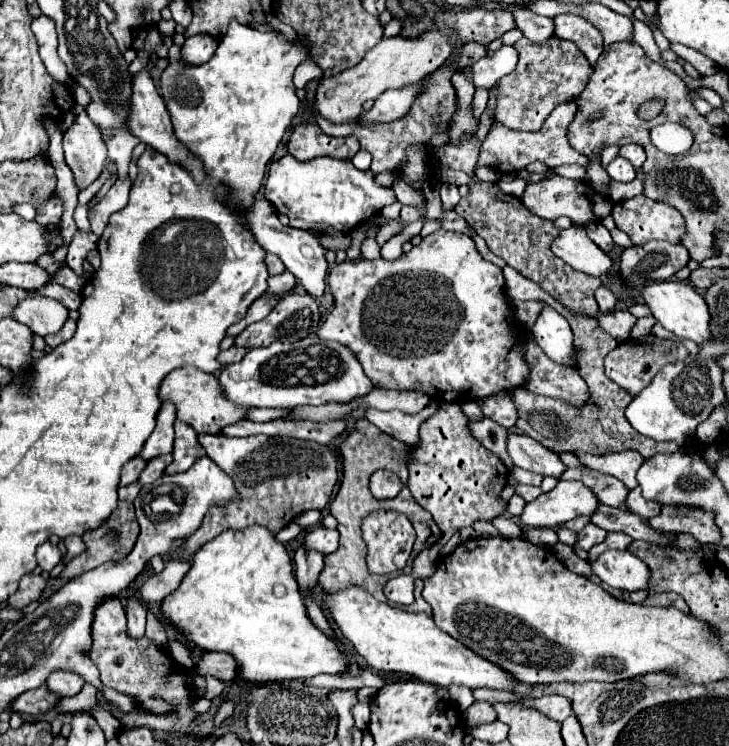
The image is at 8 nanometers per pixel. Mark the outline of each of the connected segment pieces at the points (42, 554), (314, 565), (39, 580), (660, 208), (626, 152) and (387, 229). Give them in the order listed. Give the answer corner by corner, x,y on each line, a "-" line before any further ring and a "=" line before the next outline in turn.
43,542
39,548
37,548
37,560
39,560
39,566
43,570
53,570
59,562
61,562
61,550
57,546
53,546
51,542
=
299,546
295,556
295,568
297,568
297,582
301,592
305,594
305,590
317,586
317,576
323,570
323,554
321,552
307,552
307,548
=
35,574
23,576
19,582
19,590
9,598
9,606
19,610
25,608
29,602
41,598
45,586
47,586
47,580
43,576
35,576
=
635,196
621,200
613,206
613,220
633,244
645,244
649,240
667,240
679,244
683,236
683,216
669,204
=
627,144
627,146
621,146
621,156
625,156
635,168
639,168
646,160
646,154
644,149
639,144
=
389,220
389,222
379,230
377,242
379,242
379,244
385,244
397,230
399,230
399,220

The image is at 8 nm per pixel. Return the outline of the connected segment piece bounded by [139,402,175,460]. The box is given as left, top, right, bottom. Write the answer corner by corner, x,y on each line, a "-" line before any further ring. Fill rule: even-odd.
163,402
159,414
157,414
157,428
155,432
147,438
143,450
141,450
141,458
151,460
155,456
161,454
169,454
173,450
173,422
175,422
175,404
173,402

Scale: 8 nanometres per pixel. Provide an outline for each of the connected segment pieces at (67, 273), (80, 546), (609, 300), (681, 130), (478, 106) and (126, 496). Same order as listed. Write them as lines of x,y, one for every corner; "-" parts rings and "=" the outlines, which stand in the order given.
63,266
59,272
55,272
53,282
63,284
65,288
69,288
69,290
73,290
73,292
77,292
77,294
81,294
81,292
83,292
83,286
85,286
85,280
79,278
79,276
77,276
71,268
67,268
67,266
=
69,536
69,538
65,538
65,546
67,546
67,556
63,558
65,562
69,562
73,556
85,552
85,544
83,544
81,536
=
601,286
595,292
595,298
597,298
597,304
599,304
601,312
609,312
609,310
615,308
615,296
613,296
613,292
607,286
=
665,122
651,128
651,144
665,154
685,154
693,144
693,134
683,124
=
476,89
472,101
472,109
473,109
473,118
475,118
475,122
479,124
480,117
484,110
487,107
488,99
489,99
489,90
485,89
=
135,482
135,484
129,484
129,486
121,486
119,488
119,500
127,500
127,502
133,502
137,498
141,490
141,484

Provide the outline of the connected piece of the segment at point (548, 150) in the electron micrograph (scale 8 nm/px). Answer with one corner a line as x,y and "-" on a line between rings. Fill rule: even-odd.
567,102
563,106
557,106
545,120
543,124
543,130
539,132
513,132
513,130
507,130
499,124
493,124
485,142
483,142
483,148
481,148
481,154
479,154
479,164
481,166
491,166
491,168
497,168
499,166
517,166
513,170
521,170
521,166
527,166
531,162
543,162
547,166
563,166
563,164
581,164
581,166
587,166
589,158
575,152
567,140
567,126
571,124
573,116
577,112
577,104
573,102

